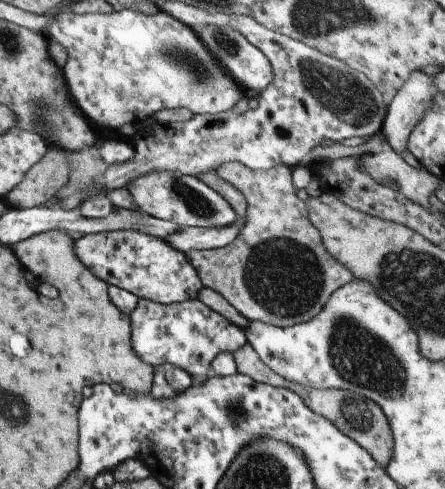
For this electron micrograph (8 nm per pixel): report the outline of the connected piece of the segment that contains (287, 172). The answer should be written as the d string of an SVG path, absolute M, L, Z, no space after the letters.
M223 163L216 175L237 189L246 202L242 227L230 244L209 250L190 250L187 262L193 267L203 288L215 291L238 315L248 322L259 321L277 328L307 322L321 311L327 299L339 287L352 281L351 273L337 264L323 249L317 231L310 225L304 201L300 201L291 186L291 170L277 165L267 170L253 170L241 163Z

